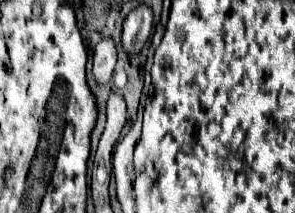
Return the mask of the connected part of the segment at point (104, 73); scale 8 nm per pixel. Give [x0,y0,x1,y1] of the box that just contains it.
[92,38,116,86]

